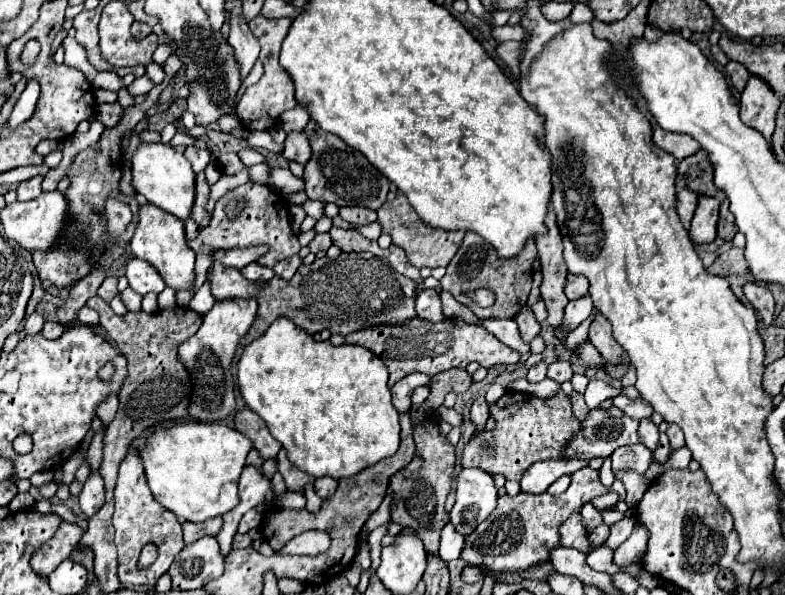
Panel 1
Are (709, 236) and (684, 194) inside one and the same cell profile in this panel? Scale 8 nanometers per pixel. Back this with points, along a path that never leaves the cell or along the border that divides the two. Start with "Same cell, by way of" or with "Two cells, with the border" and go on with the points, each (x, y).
Two cells, with the border (688, 230), (690, 229), (690, 224), (693, 220), (695, 209), (697, 208), (700, 196)

